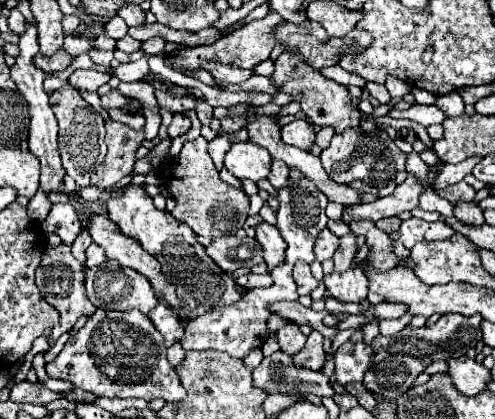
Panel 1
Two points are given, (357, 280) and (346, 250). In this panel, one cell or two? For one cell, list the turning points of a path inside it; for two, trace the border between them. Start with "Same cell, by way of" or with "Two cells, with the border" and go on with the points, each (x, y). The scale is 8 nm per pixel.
Two cells, with the border (334, 270), (336, 272), (342, 273), (343, 271), (347, 271), (347, 269), (350, 268)

